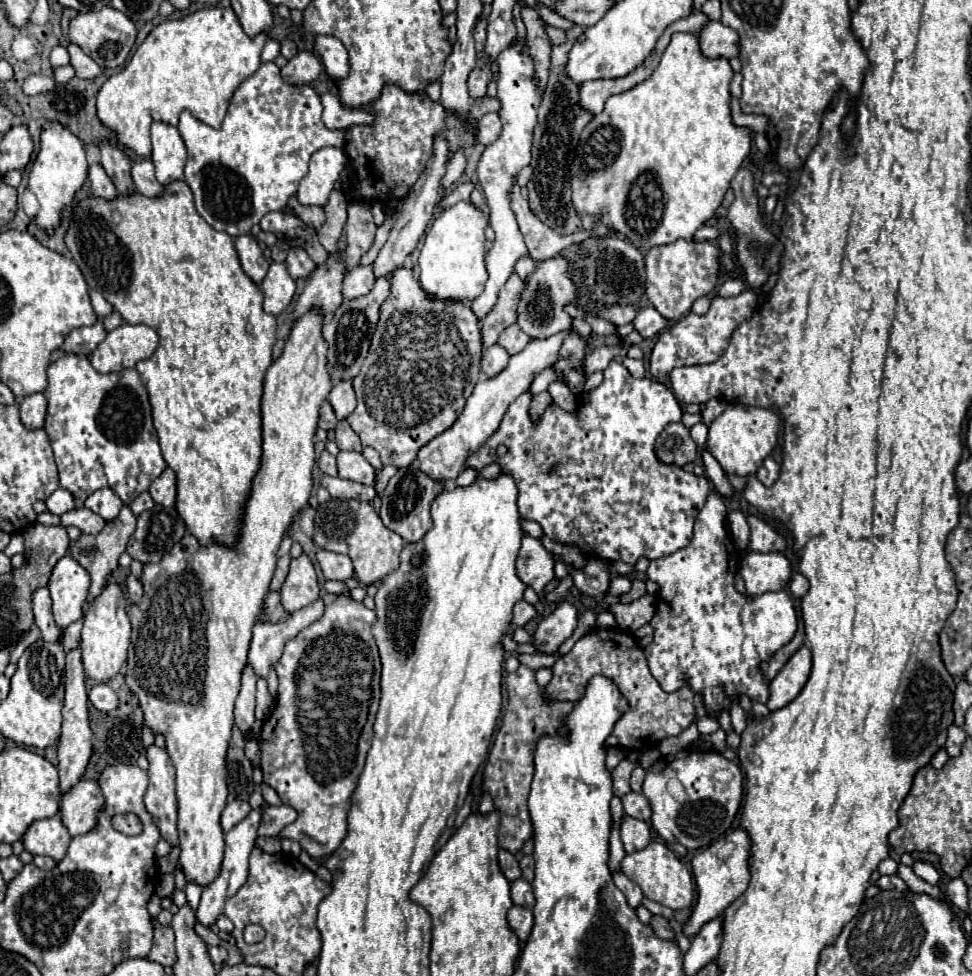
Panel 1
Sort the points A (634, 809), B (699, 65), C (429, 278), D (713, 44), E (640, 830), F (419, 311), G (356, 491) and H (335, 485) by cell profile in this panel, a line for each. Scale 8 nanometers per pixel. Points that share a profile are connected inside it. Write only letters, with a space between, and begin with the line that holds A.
A
B
C
D
E
F
G H

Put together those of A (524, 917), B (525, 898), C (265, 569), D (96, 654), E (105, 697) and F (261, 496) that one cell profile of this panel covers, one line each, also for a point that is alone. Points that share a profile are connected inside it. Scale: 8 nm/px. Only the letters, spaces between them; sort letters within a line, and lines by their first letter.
A
B
C F
D
E

